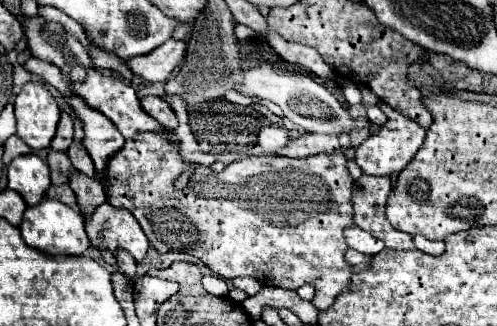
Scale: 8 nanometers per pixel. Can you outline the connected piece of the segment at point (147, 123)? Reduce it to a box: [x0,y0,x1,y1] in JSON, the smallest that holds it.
[65,66,161,138]

